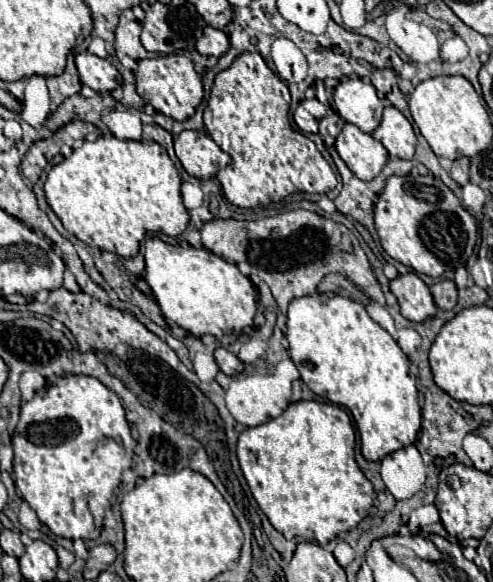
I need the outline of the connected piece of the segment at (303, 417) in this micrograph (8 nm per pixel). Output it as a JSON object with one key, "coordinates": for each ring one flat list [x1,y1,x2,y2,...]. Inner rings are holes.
{"coordinates":[[295,402,281,416,247,428,239,434,237,458,253,498,273,528,287,540,299,536,325,546,343,532,355,528,371,510,375,500,373,484,365,478,355,462,355,430,347,412,327,402]]}

